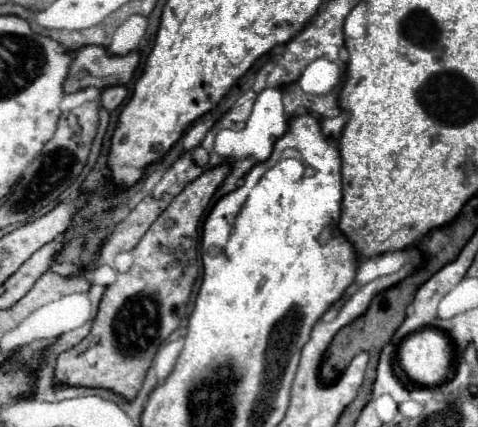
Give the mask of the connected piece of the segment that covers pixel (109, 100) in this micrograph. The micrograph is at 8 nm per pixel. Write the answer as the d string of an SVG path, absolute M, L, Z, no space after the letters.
M124 85L108 87L108 89L104 89L104 91L102 91L102 97L100 97L102 107L104 107L104 109L108 109L108 111L114 111L116 107L120 107L120 105L122 105L122 101L126 99L126 95L128 95L128 89L126 89Z

